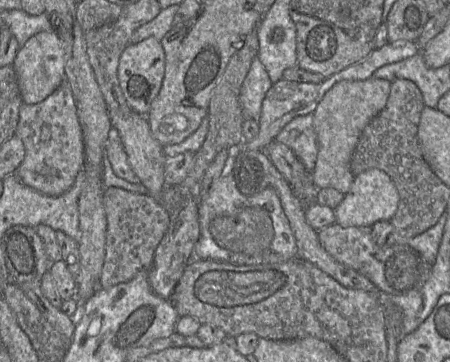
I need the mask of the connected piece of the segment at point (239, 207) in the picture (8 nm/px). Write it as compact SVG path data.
M229 170L199 200L198 221L200 235L194 259L243 266L280 263L297 256L295 236L276 191L266 188L254 195L242 194Z

